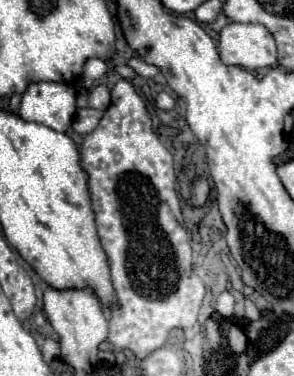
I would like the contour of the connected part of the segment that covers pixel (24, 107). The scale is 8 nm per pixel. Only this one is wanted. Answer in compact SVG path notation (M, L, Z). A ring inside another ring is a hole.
M30 82L20 100L18 116L26 122L46 124L56 132L66 132L76 112L76 90L68 84Z

